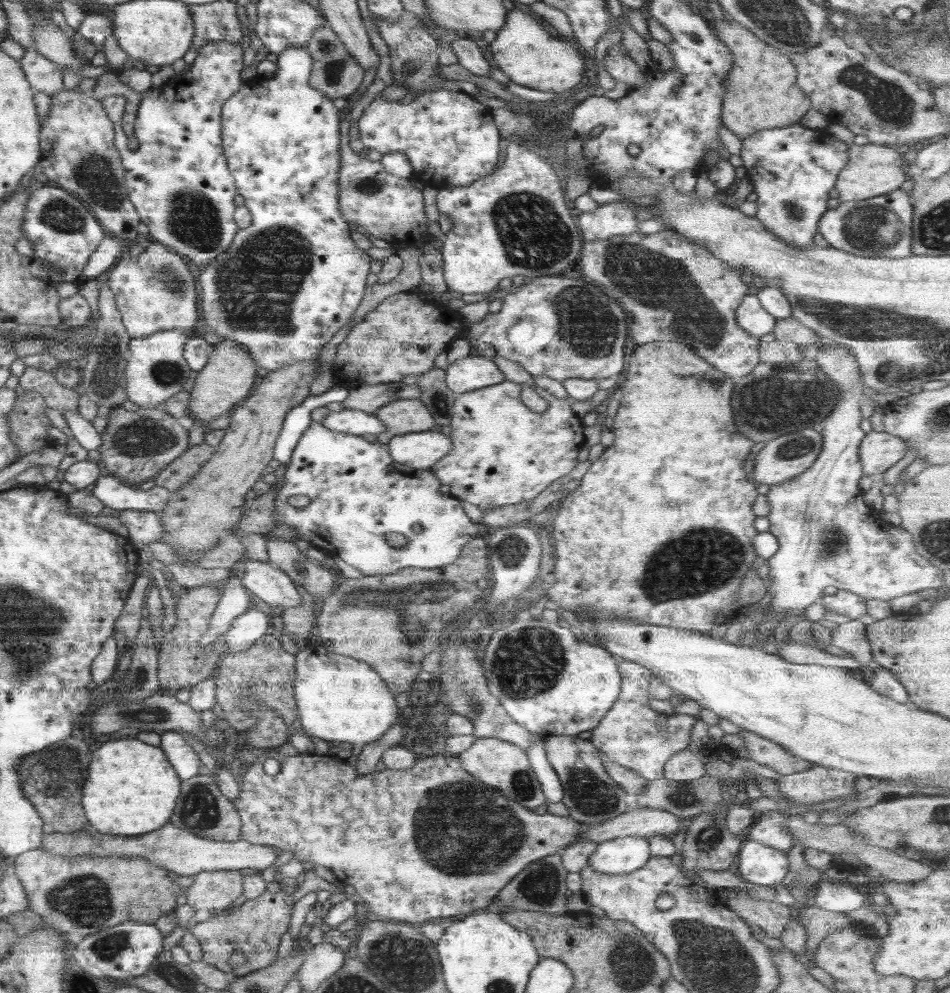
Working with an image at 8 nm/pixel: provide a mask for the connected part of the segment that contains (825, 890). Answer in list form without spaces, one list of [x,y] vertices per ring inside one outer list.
[[[822,880],[816,887],[814,905],[832,912],[850,912],[862,908],[868,898],[852,888],[848,882]]]

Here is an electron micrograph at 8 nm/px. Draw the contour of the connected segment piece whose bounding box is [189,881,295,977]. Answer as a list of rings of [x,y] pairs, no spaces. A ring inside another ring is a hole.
[[[270,882],[258,898],[245,901],[243,904],[228,909],[228,912],[224,911],[214,917],[211,916],[207,921],[195,922],[189,931],[198,939],[203,948],[202,960],[206,964],[222,969],[234,977],[244,976],[275,962],[280,938],[288,932],[294,904],[292,895],[286,894],[278,882]],[[232,952],[244,952],[248,956],[248,962],[240,968],[232,968],[230,964],[226,964]]]

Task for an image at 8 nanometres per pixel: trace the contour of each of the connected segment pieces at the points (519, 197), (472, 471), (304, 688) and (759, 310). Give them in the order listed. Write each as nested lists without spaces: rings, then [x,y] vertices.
[[[511,141],[506,148],[506,158],[492,174],[482,176],[464,187],[447,187],[438,192],[436,205],[454,223],[446,235],[441,256],[444,282],[448,291],[460,294],[491,292],[503,278],[538,278],[558,274],[572,260],[579,259],[583,236],[576,220],[570,215],[570,203],[562,191],[556,171],[543,154],[529,146]]]
[[[508,379],[494,386],[480,388],[480,390],[472,390],[472,392],[458,395],[458,398],[456,398],[453,404],[451,423],[449,424],[450,428],[452,428],[452,432],[450,432],[449,435],[450,440],[452,440],[452,449],[430,469],[435,479],[440,481],[441,484],[444,484],[444,486],[450,488],[450,495],[457,497],[459,500],[466,500],[466,502],[470,502],[470,504],[475,504],[484,512],[494,507],[513,505],[521,503],[522,501],[532,500],[547,486],[550,486],[550,484],[556,480],[562,479],[562,476],[568,475],[575,468],[578,464],[578,460],[576,459],[578,452],[581,450],[584,443],[585,433],[583,432],[583,421],[576,416],[576,413],[571,407],[570,400],[556,398],[556,396],[542,387],[535,387],[535,390],[542,398],[548,401],[548,408],[546,408],[544,412],[532,412],[532,410],[520,400],[520,384]]]
[[[322,645],[298,651],[294,661],[294,697],[300,726],[306,734],[329,743],[347,742],[359,748],[378,741],[392,724],[404,716],[396,706],[395,695],[389,692],[381,677],[371,668],[370,664],[356,660],[351,656],[339,655],[326,650]]]
[[[746,295],[735,310],[735,315],[738,326],[758,339],[772,333],[777,322],[777,318],[762,307],[756,295]]]

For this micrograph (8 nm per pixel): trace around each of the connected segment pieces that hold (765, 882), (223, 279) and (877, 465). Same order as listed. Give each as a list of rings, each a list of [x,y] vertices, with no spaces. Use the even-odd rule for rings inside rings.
[[[744,838],[738,855],[737,874],[756,886],[776,887],[788,872],[787,854],[755,840]]]
[[[290,46],[290,48],[286,48],[284,52],[278,55],[275,63],[278,65],[278,71],[273,76],[266,76],[266,78],[258,76],[256,79],[246,80],[242,83],[242,87],[222,105],[222,148],[224,149],[226,164],[236,183],[237,194],[244,198],[244,201],[246,201],[244,206],[251,213],[251,224],[249,228],[239,230],[225,254],[219,255],[210,264],[197,270],[196,275],[203,287],[201,314],[204,316],[208,327],[210,327],[210,331],[214,331],[220,342],[232,340],[240,344],[242,349],[248,349],[248,353],[252,355],[258,370],[266,370],[266,372],[277,371],[288,367],[288,365],[294,365],[296,362],[319,358],[322,347],[331,340],[331,337],[342,326],[350,323],[356,308],[362,302],[367,287],[365,282],[368,274],[370,274],[369,267],[372,260],[366,251],[359,250],[354,241],[351,240],[349,225],[342,219],[342,214],[339,212],[340,110],[334,107],[332,99],[310,86],[309,76],[313,60],[306,47]]]
[[[872,431],[865,434],[859,446],[862,474],[884,473],[898,460],[906,456],[908,445],[904,439],[887,432]]]

